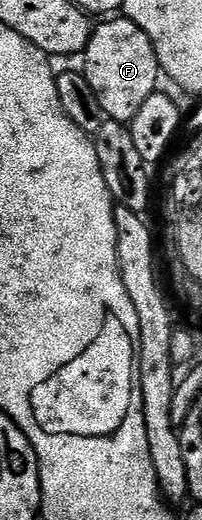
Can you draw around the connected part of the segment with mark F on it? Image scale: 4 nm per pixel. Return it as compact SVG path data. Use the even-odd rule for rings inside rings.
M109 17L98 23L101 24L93 27L93 35L83 52L83 74L91 89L95 89L95 97L99 97L99 105L106 116L129 125L135 113L139 113L143 101L158 90L157 78L160 80L163 72L151 45L151 37L147 37L139 25L124 17Z

